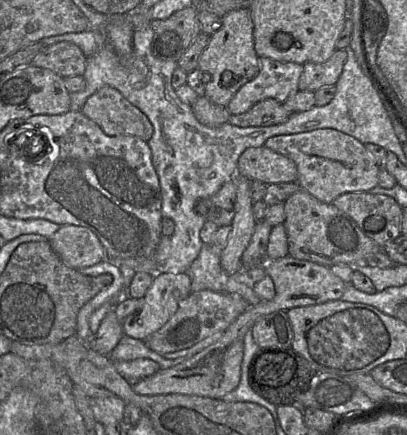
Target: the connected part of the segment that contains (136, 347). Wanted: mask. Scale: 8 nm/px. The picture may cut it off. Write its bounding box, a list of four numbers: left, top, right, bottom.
[108,335,188,368]

